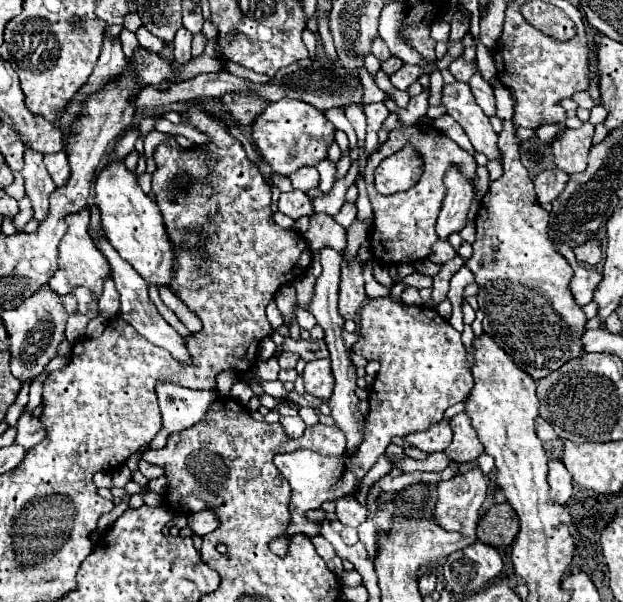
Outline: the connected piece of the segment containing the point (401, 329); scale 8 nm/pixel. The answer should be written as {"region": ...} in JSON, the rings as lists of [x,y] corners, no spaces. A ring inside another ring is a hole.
{"region":[[[370,298],[360,308],[358,332],[360,340],[352,346],[352,352],[380,362],[380,372],[370,388],[370,412],[364,418],[364,440],[354,452],[346,452],[344,458],[326,458],[308,450],[294,450],[274,458],[276,468],[292,488],[287,532],[270,542],[270,550],[276,556],[286,556],[292,535],[320,535],[321,522],[308,521],[305,514],[319,509],[324,502],[352,496],[358,482],[376,464],[376,458],[384,454],[394,436],[428,430],[442,420],[450,406],[462,402],[472,390],[472,374],[464,364],[466,350],[460,334],[436,310],[406,306],[390,298]]]}

